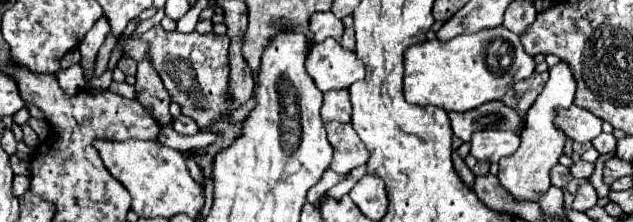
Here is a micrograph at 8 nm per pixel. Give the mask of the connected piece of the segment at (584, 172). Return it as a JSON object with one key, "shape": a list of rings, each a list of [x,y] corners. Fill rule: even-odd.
{"shape":[[[577,159],[577,161],[569,167],[569,171],[571,171],[571,177],[575,177],[575,179],[587,179],[587,177],[591,177],[591,173],[593,173],[593,163],[587,163],[587,161],[583,161],[583,159]]]}

